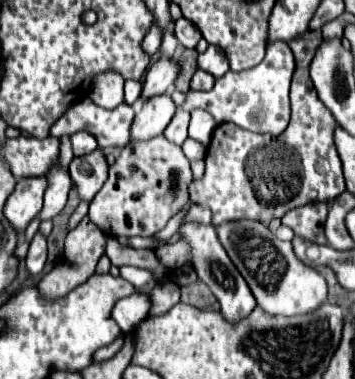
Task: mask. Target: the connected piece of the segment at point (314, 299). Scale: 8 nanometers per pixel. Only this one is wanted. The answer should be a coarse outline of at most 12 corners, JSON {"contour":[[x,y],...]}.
{"contour":[[261,222],[217,236],[257,306],[303,316],[327,302],[325,278]]}

